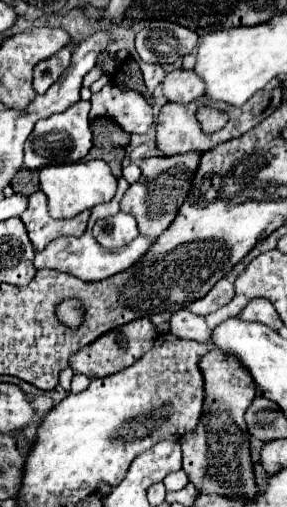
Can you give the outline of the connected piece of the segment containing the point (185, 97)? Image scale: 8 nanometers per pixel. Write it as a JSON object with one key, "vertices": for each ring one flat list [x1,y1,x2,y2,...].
{"vertices":[[173,69,171,73,167,73,165,81,163,81,163,95,167,101,175,101,175,103,191,103,195,99,199,99,203,95,203,79,191,69]]}

